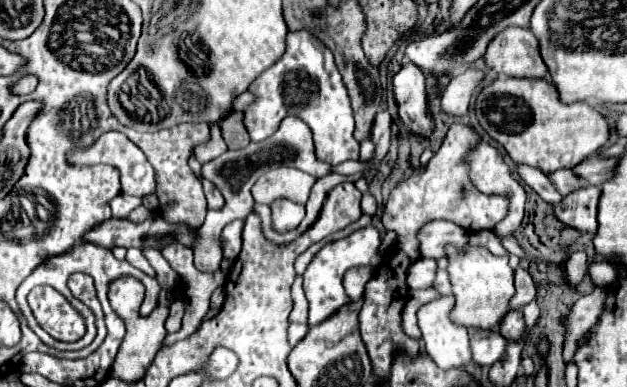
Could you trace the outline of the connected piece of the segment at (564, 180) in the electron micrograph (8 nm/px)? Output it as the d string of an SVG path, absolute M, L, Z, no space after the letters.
M568 169L550 173L550 181L552 181L552 185L556 187L556 191L560 191L560 195L568 195L568 193L572 193L572 191L576 191L576 189L580 189L580 187L584 185L584 183L582 183L576 175L572 175L572 171L568 171Z

